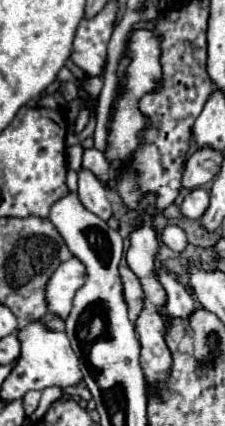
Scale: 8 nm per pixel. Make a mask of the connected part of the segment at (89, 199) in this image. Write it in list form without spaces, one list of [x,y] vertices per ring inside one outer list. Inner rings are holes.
[[[87,169],[79,171],[79,191],[77,191],[79,201],[91,213],[95,213],[97,217],[107,221],[107,219],[111,219],[111,203],[107,201],[105,193],[107,193],[105,185],[101,181],[97,181],[91,171],[87,171]]]

